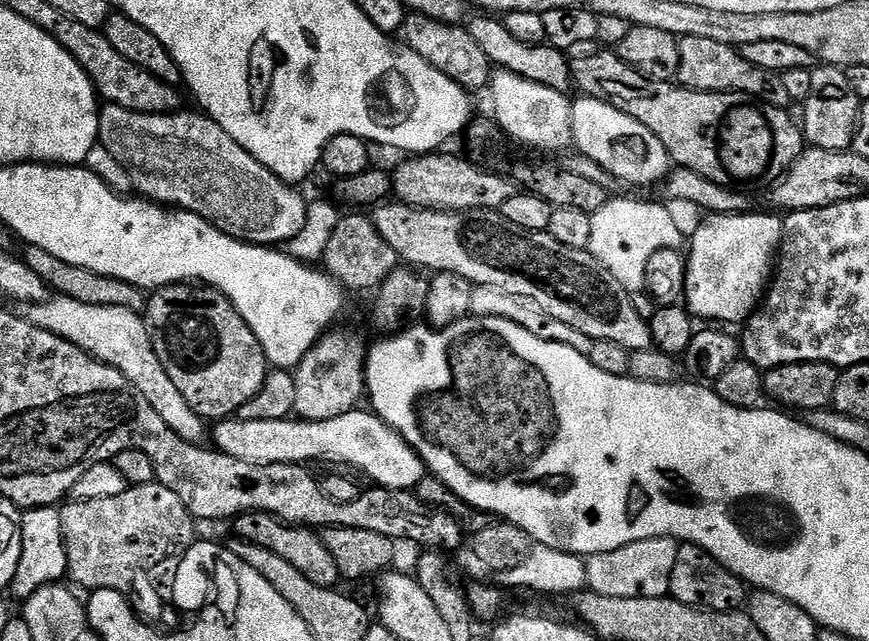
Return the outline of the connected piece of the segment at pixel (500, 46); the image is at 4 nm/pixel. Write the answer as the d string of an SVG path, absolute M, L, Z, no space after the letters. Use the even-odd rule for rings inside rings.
M476 14L467 21L466 27L470 38L482 46L482 54L497 69L509 72L515 76L526 78L530 82L538 82L538 86L550 86L550 90L567 93L573 87L572 67L569 57L561 49L553 48L551 44L523 44L518 42L506 30L503 19L492 14Z

